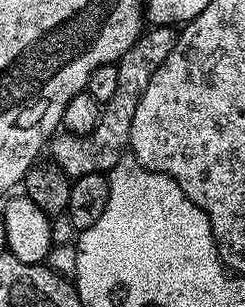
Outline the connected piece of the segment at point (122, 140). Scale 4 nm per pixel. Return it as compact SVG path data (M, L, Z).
M153 26L146 29L141 37L127 48L120 62L116 63L119 72L119 84L115 87L115 96L104 103L99 124L90 134L71 134L61 132L48 143L47 154L50 154L52 165L60 168L70 179L88 174L105 174L112 170L114 164L129 150L131 136L131 120L135 116L135 108L139 108L139 100L143 92L147 92L147 84L151 84L151 76L171 56L171 48L175 48L178 31L172 26Z

